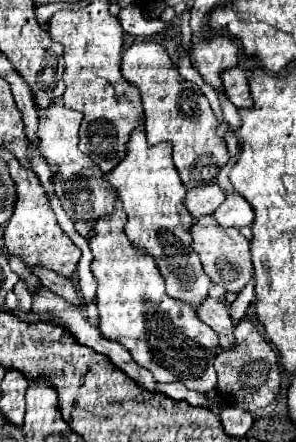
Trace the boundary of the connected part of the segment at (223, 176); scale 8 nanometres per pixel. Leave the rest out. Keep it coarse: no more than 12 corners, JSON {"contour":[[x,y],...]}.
{"contour":[[240,152],[230,159],[217,176],[218,185],[229,192],[235,191],[229,172],[237,162]]}

